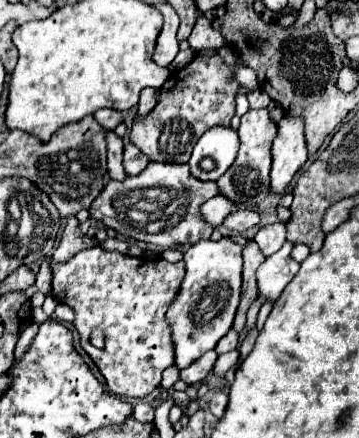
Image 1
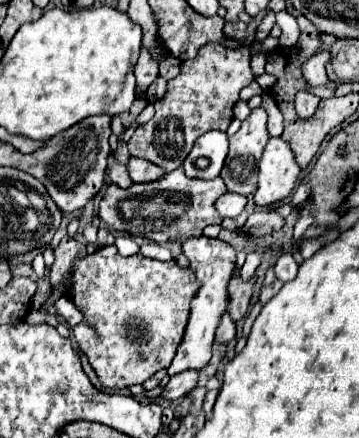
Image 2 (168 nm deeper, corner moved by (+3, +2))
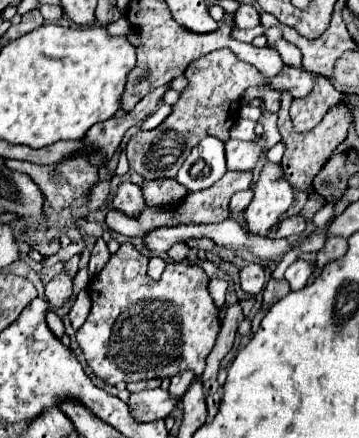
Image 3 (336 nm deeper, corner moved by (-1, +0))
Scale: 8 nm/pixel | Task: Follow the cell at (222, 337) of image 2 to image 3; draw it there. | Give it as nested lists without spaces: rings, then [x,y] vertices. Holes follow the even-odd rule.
[[[210,279],[210,295],[218,307],[218,313],[222,311],[224,307],[224,297],[226,297],[226,289],[228,289],[228,283],[222,281],[222,279]]]

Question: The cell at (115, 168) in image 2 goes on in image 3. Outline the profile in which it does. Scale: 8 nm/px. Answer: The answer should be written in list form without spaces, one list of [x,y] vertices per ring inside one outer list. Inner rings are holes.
[[[124,181],[120,183],[118,187],[118,193],[116,197],[112,199],[112,205],[128,215],[138,215],[144,207],[144,197],[142,197],[142,191],[138,185],[130,183],[130,181]]]

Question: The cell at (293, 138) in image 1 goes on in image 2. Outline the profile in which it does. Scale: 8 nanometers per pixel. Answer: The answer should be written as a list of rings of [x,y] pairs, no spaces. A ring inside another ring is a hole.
[[[272,137],[260,159],[254,203],[258,207],[268,207],[276,201],[284,201],[296,187],[298,173],[300,167],[288,149],[288,143],[280,137]]]

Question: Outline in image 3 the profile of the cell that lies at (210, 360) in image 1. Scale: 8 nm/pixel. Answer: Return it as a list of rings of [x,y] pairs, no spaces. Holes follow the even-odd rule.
[[[146,389],[142,393],[132,393],[128,399],[130,413],[136,421],[156,421],[164,419],[176,407],[176,397],[172,397],[166,389]]]

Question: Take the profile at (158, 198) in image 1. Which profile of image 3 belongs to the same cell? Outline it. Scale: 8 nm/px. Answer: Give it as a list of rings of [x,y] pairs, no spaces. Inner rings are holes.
[[[226,171],[224,177],[214,183],[208,189],[202,189],[198,193],[188,193],[188,197],[184,197],[184,201],[176,203],[176,205],[168,205],[166,209],[148,209],[148,205],[144,205],[140,217],[128,217],[126,213],[120,213],[118,209],[110,209],[106,215],[106,225],[122,235],[128,237],[146,237],[146,233],[158,229],[158,227],[174,227],[174,225],[190,225],[190,223],[220,223],[226,217],[230,217],[228,211],[228,203],[230,197],[238,191],[246,191],[252,183],[252,173],[234,173],[234,171]]]

